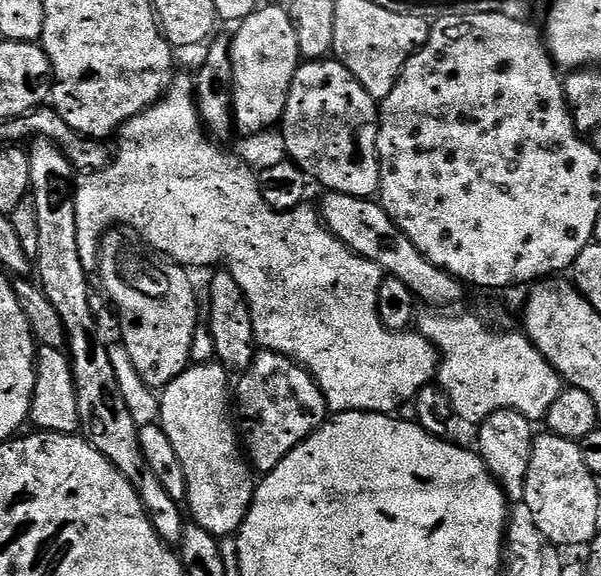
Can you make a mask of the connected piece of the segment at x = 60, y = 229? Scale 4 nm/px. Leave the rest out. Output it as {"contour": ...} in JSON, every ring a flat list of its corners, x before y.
{"contour":[[36,137,30,145,29,196,37,206,40,233,33,269,45,299,53,303,65,327,66,352,71,358,77,391,79,429,86,441,101,451,101,455,105,455,105,459,109,459,109,463,113,463,113,467,117,467,125,479,129,479,133,491,137,491,141,503,147,508,147,516,159,538,168,543,177,543,183,538,184,510,169,495,169,491,161,487,161,479,157,479,153,467,149,467,149,459,145,459,145,451,141,451,139,427,135,425,128,404,121,395,120,384,117,383,116,372,109,359,108,346,99,338,99,329,95,326,95,313,91,310,91,285,87,282,89,270,81,263,80,252,77,251,76,167,49,139]]}

